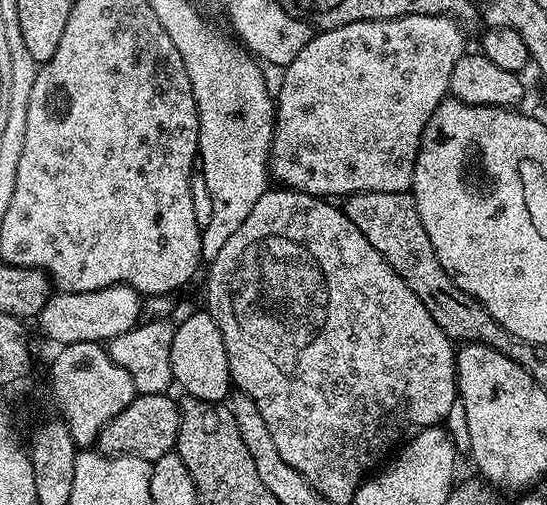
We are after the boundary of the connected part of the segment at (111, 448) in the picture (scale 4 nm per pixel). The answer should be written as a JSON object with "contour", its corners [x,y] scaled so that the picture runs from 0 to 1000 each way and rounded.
{"contour":[[[256,778],[245,784],[241,798],[234,798],[234,806],[227,806],[227,814],[219,814],[219,822],[212,822],[212,830],[199,834],[179,855],[176,889],[181,897],[201,901],[232,897],[280,917],[324,883],[327,846],[329,822],[320,788],[303,778]]]}

